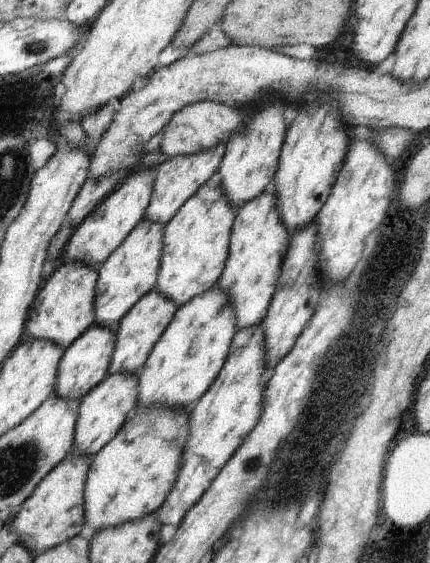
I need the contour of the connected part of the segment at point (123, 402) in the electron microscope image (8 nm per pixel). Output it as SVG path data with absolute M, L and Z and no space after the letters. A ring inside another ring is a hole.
M120 371L109 373L95 389L92 389L81 400L81 408L77 420L77 434L74 439L74 447L71 450L72 457L92 458L105 446L118 436L125 422L139 407L139 381L138 373Z

